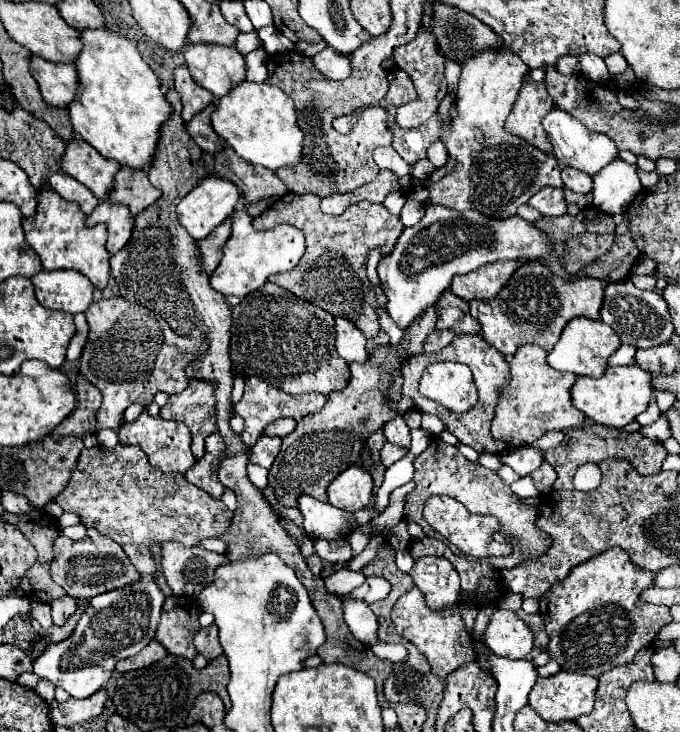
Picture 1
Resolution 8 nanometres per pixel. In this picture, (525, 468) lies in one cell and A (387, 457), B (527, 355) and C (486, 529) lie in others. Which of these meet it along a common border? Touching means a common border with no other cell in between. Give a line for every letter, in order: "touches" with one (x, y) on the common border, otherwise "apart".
A: apart
B: touches (520, 446)
C: apart

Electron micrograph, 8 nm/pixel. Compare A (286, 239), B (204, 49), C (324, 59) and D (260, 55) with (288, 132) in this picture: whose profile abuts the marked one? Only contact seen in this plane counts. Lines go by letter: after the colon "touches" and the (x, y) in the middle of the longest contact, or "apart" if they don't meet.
A: apart
B: touches (231, 89)
C: apart
D: touches (255, 81)

